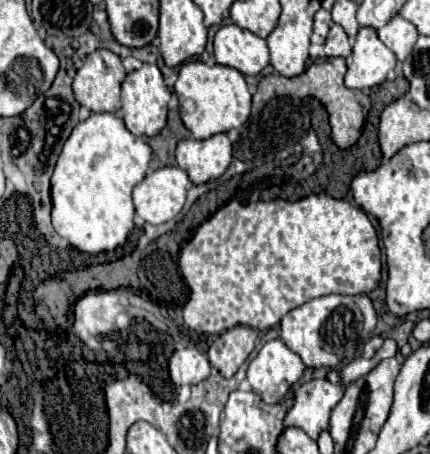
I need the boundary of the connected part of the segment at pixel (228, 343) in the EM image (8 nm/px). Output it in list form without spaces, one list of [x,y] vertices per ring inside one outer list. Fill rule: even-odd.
[[[234,326],[222,332],[208,348],[210,364],[224,376],[232,378],[242,362],[250,356],[256,344],[256,330],[248,326]]]

